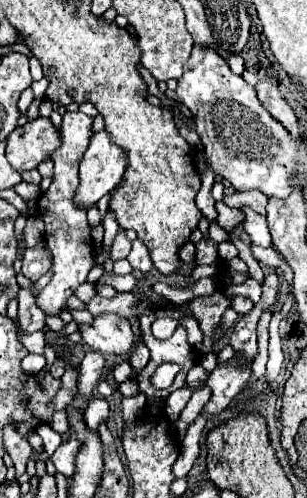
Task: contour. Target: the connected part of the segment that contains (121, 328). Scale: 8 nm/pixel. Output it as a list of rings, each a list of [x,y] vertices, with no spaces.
[[[116,313],[96,315],[92,323],[78,325],[78,331],[90,349],[104,355],[126,355],[134,349],[134,333],[130,321]]]

